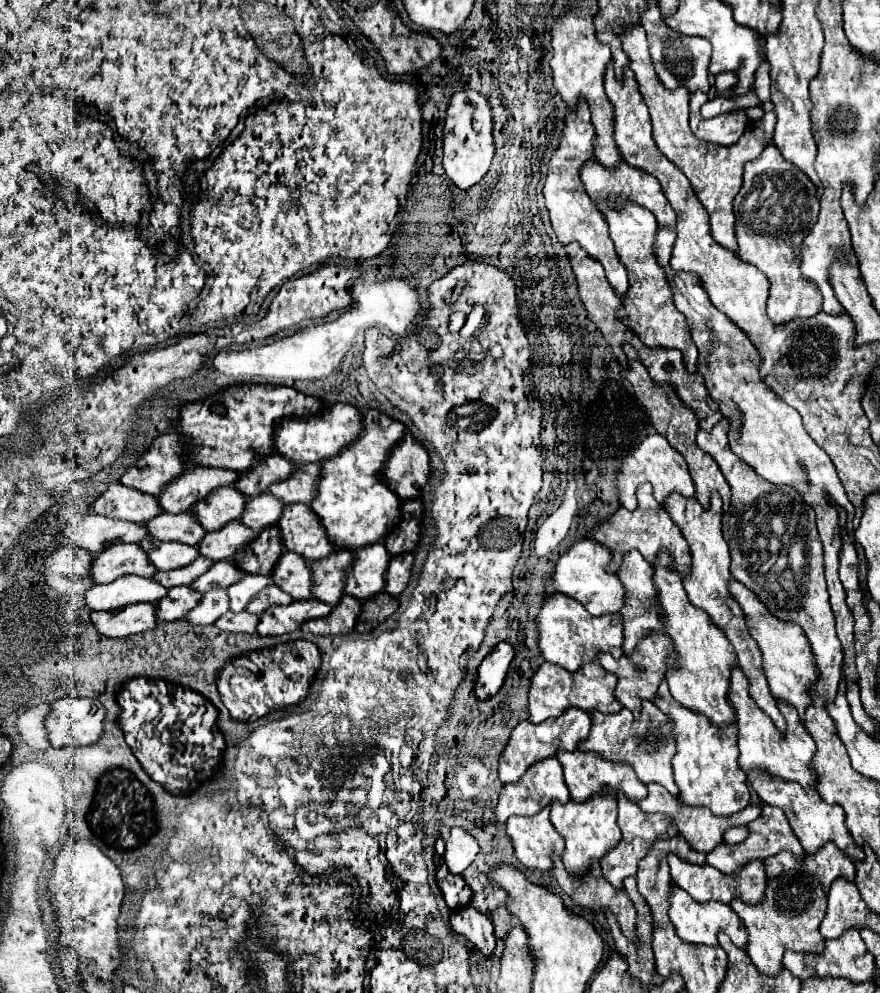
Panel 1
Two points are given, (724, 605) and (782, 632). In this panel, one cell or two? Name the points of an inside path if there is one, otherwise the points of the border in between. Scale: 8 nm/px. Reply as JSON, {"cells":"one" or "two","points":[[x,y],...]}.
{"cells":"two","points":[[732,578],[728,582],[729,595],[741,606],[749,635],[757,642],[757,647],[759,647],[762,655],[763,673],[767,678],[768,685]]}

